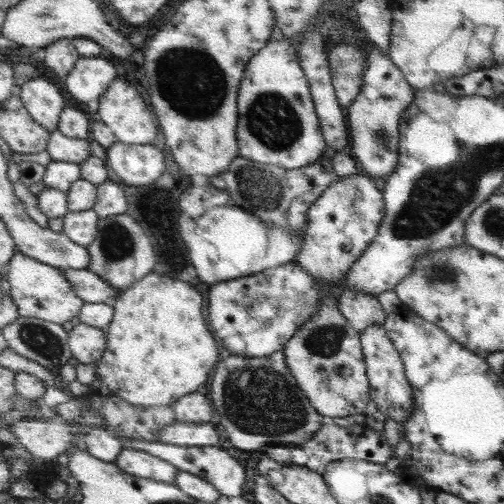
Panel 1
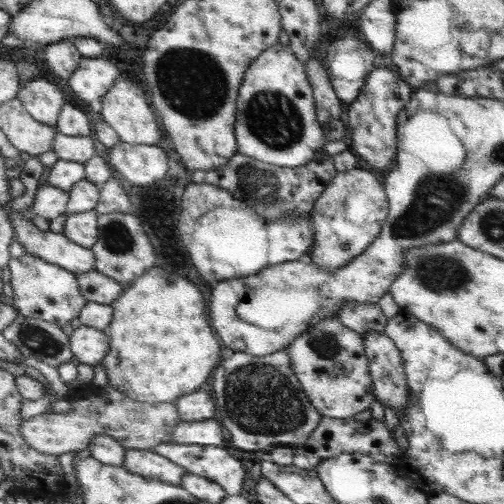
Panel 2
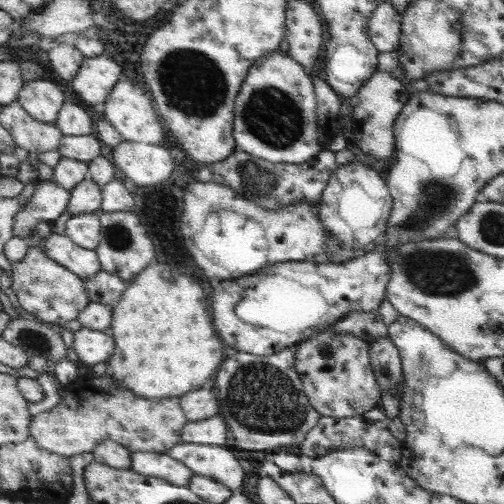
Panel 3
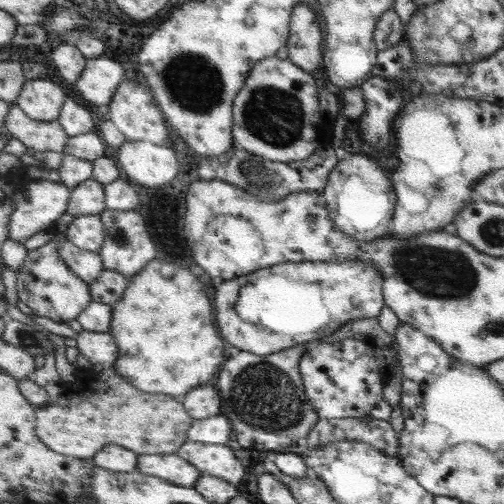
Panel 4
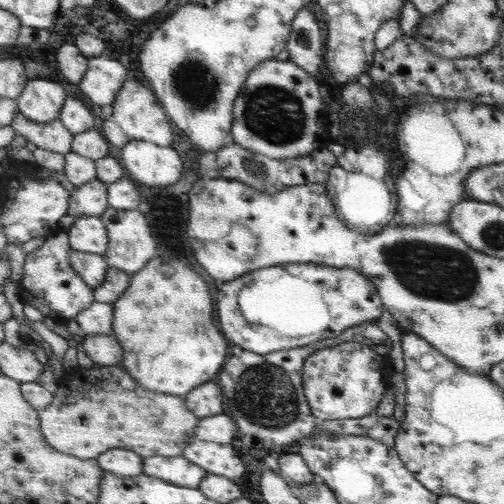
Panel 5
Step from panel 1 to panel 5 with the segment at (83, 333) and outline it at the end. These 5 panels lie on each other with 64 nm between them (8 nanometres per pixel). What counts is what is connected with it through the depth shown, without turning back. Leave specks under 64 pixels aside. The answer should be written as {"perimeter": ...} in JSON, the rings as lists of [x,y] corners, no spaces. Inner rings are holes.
{"perimeter":[[[85,334],[79,348],[83,348],[79,354],[85,354],[93,364],[99,366],[119,366],[123,360],[123,350],[113,334]]]}

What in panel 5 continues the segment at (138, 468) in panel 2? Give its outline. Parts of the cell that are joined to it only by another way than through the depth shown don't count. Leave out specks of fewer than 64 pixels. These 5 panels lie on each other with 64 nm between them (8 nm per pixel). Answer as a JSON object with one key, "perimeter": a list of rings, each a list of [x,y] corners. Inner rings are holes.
{"perimeter":[[[149,456],[141,460],[143,460],[141,474],[161,478],[173,486],[195,490],[201,478],[205,478],[205,470],[187,462],[183,456]]]}

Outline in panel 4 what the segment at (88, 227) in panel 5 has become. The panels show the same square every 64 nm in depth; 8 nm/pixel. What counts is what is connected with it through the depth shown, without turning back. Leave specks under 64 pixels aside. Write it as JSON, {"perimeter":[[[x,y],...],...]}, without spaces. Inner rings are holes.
{"perimeter":[[[79,216],[71,218],[65,234],[67,240],[71,240],[77,248],[87,252],[99,252],[105,240],[103,224],[99,216]]]}

